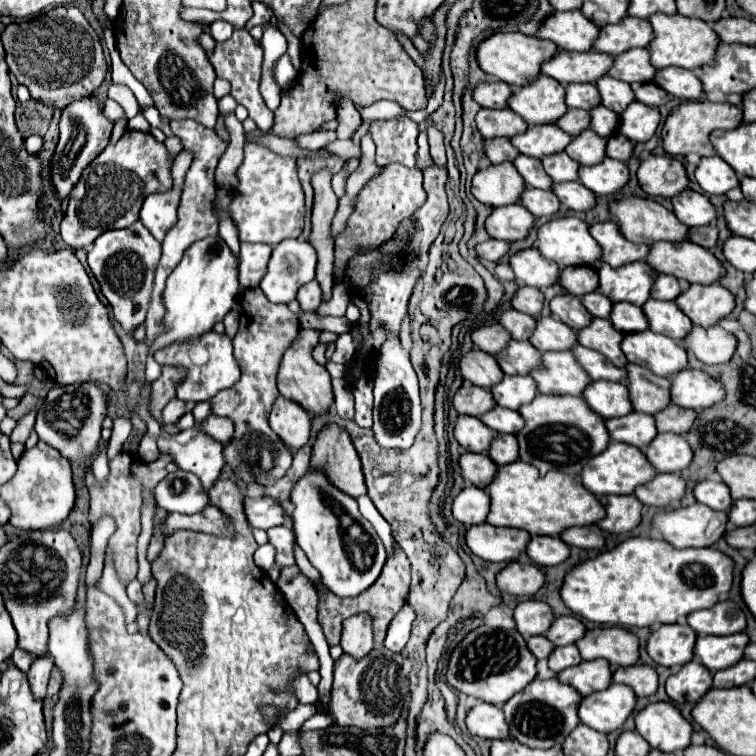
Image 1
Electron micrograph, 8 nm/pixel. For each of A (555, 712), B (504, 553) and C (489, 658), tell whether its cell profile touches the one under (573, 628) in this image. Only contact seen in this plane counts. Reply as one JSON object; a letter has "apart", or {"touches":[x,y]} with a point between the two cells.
{"A":"apart","B":"apart","C":"apart"}

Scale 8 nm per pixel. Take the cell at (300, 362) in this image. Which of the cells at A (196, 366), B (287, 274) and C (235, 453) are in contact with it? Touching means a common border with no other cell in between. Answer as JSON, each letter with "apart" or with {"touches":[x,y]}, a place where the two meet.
{"A":"apart","B":"apart","C":{"touches":[280,361]}}

